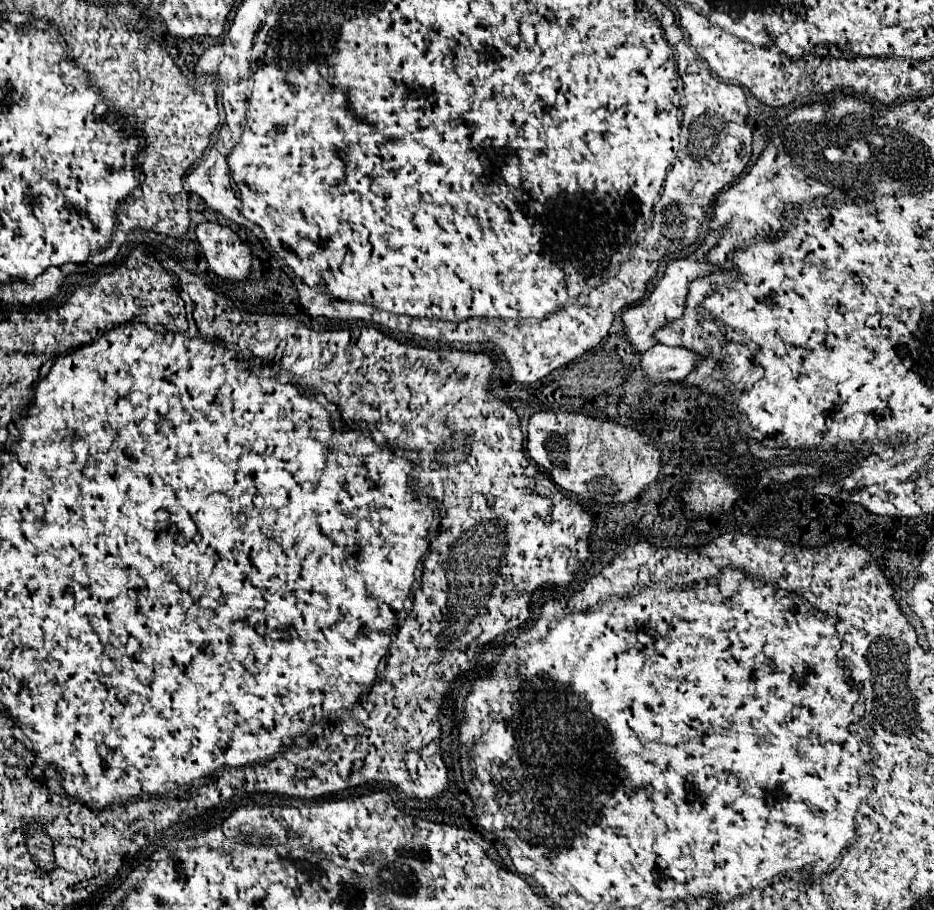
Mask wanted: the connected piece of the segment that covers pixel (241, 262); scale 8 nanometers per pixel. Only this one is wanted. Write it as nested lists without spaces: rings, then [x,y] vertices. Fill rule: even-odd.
[[[201,223],[197,239],[211,271],[231,283],[243,283],[251,275],[253,253],[235,231],[219,223]]]

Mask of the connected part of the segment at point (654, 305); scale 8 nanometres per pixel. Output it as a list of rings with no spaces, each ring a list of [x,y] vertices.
[[[721,231],[711,233],[711,235],[705,239],[705,245],[701,245],[695,255],[691,255],[691,257],[687,257],[687,259],[677,259],[677,261],[671,259],[671,261],[667,263],[665,275],[657,281],[657,285],[655,285],[655,289],[651,291],[651,295],[649,295],[643,303],[631,305],[631,307],[627,307],[627,309],[623,311],[623,317],[621,317],[621,319],[623,319],[623,327],[625,327],[625,333],[627,333],[627,339],[629,339],[631,347],[633,347],[637,353],[649,351],[649,349],[655,345],[653,333],[655,333],[659,327],[663,327],[663,325],[669,323],[671,319],[677,319],[677,317],[683,313],[689,283],[691,283],[693,279],[697,279],[697,277],[703,277],[703,275],[709,275],[709,273],[717,271],[715,265],[697,263],[697,257],[701,257],[703,253],[707,253],[707,251],[717,243],[719,235],[721,235]]]

